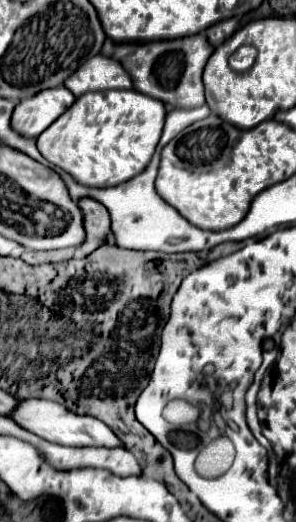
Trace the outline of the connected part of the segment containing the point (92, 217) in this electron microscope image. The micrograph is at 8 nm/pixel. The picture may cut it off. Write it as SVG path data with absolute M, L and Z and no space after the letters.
M78 199L78 207L84 213L86 227L86 243L80 247L82 253L92 253L96 247L104 245L106 235L110 233L110 217L102 203L96 199Z

